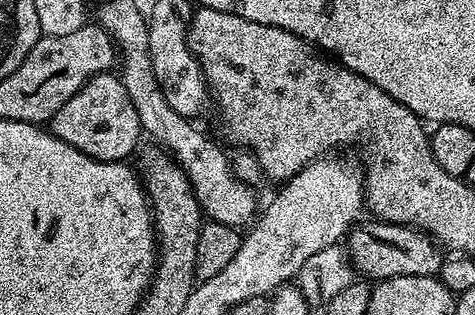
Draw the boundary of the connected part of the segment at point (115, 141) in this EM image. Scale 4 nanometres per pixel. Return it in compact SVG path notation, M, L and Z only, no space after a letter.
M113 72L96 74L85 87L75 92L75 96L71 96L71 100L67 100L67 104L63 104L59 112L55 112L55 116L51 119L51 132L59 140L79 148L79 152L83 152L88 158L100 162L119 162L128 159L128 154L134 153L133 145L143 138L139 112L135 112L135 104L131 104L131 96L127 96L127 90L123 88L120 77Z

